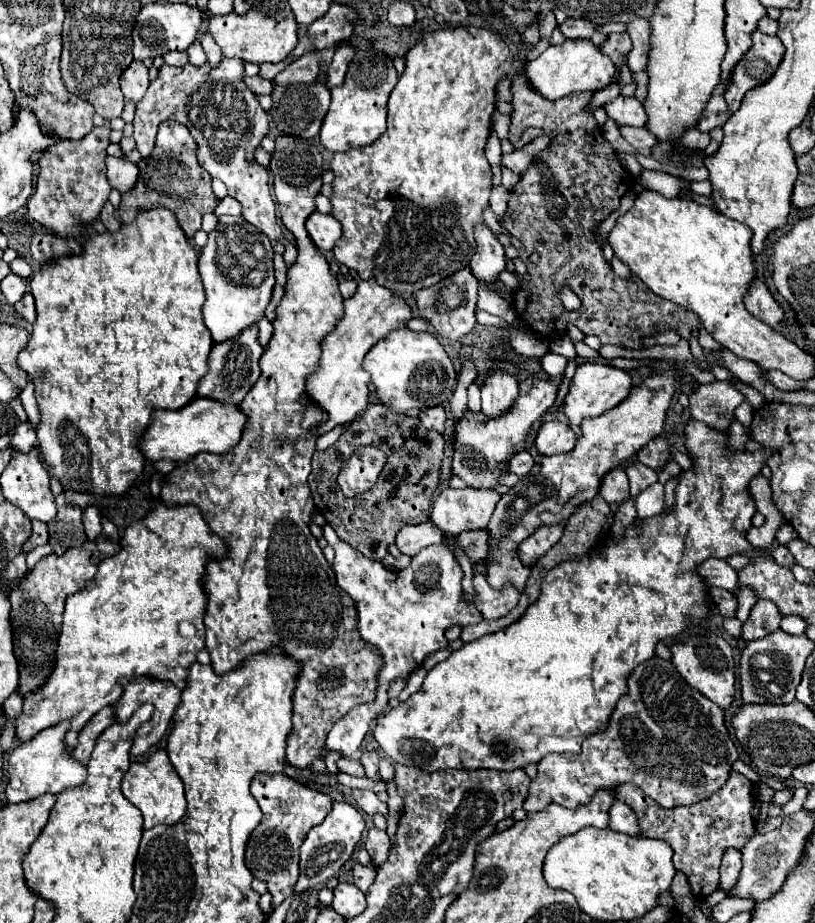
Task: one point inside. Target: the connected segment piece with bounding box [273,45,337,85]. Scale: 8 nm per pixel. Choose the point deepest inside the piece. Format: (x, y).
(311, 65)

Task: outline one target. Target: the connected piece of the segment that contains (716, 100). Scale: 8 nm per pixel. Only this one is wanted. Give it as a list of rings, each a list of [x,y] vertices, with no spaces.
[[[717,87],[707,103],[707,107],[703,109],[699,121],[697,121],[697,129],[699,131],[711,131],[713,127],[721,127],[727,119],[731,117],[731,111],[725,103],[725,97],[723,97],[723,91]]]

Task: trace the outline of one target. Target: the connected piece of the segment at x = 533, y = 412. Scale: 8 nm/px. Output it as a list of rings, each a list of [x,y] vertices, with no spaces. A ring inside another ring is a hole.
[[[563,375],[549,377],[549,379],[525,379],[519,385],[519,397],[515,401],[515,407],[511,411],[495,421],[489,421],[483,417],[483,413],[469,413],[465,411],[463,419],[457,423],[457,435],[455,435],[455,455],[453,455],[453,475],[463,479],[469,487],[489,487],[493,489],[499,483],[499,477],[505,475],[503,467],[511,455],[517,451],[523,451],[533,445],[531,423],[539,419],[557,399],[559,385],[563,381]]]

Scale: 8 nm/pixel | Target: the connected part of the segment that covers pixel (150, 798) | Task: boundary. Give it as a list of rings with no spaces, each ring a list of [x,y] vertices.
[[[165,751],[153,753],[147,761],[133,761],[121,779],[121,793],[143,813],[143,829],[151,829],[159,823],[175,825],[185,815],[183,783]]]

